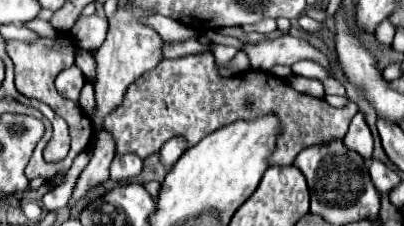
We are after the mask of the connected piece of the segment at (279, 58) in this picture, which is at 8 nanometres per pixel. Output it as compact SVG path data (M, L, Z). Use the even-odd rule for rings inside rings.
M281 35L277 39L265 39L255 45L245 43L243 51L247 53L251 67L257 71L269 71L275 65L293 65L295 61L301 61L301 59L313 59L321 63L323 67L329 67L327 57L319 49L291 35Z

